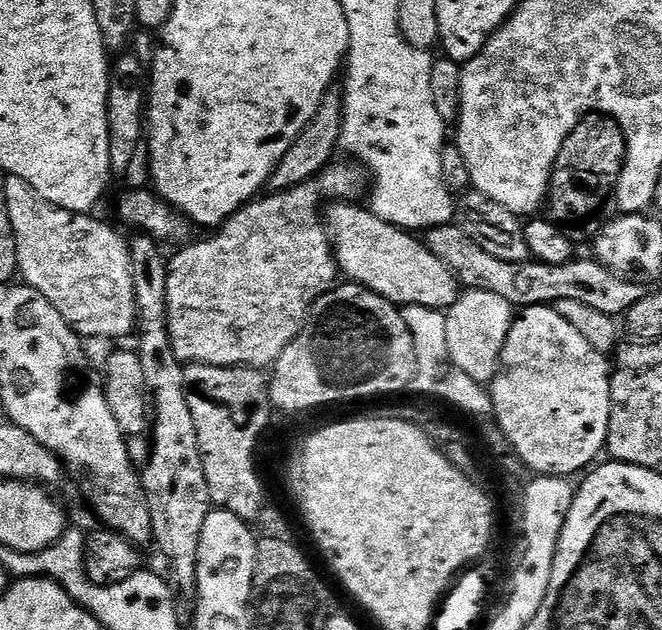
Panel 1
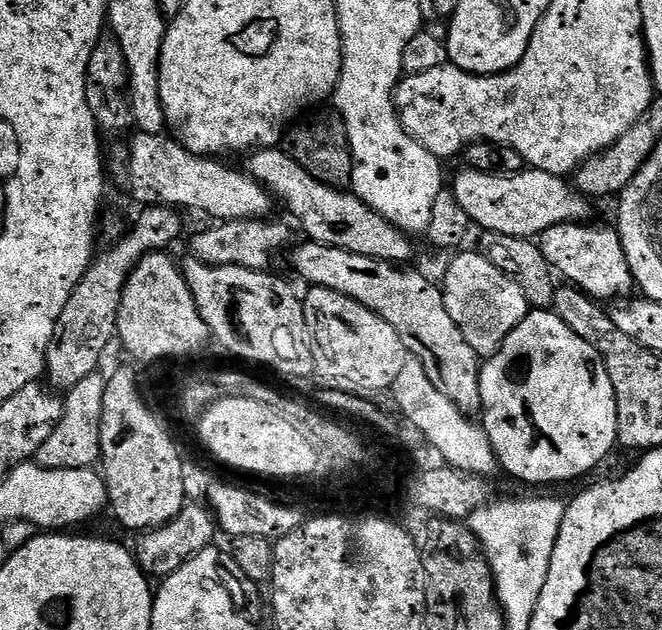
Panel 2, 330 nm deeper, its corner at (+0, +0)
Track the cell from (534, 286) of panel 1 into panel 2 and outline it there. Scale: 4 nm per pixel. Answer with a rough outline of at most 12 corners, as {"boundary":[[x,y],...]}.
{"boundary":[[283,147],[248,175],[314,244],[407,265],[413,237],[351,190],[318,182]]}

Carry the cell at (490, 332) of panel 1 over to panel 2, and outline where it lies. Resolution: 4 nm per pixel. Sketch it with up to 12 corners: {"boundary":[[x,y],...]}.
{"boundary":[[479,251],[442,279],[450,318],[476,355],[527,318],[522,286]]}

